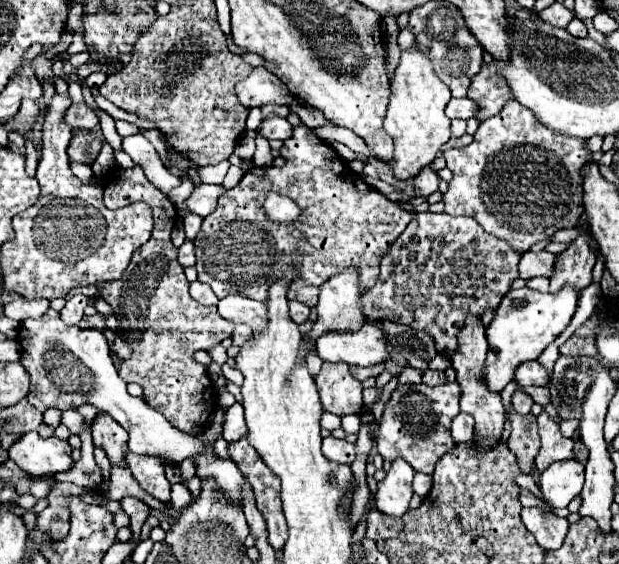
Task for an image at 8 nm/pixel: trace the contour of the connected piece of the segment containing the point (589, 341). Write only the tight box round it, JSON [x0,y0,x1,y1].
[559,314,599,358]

